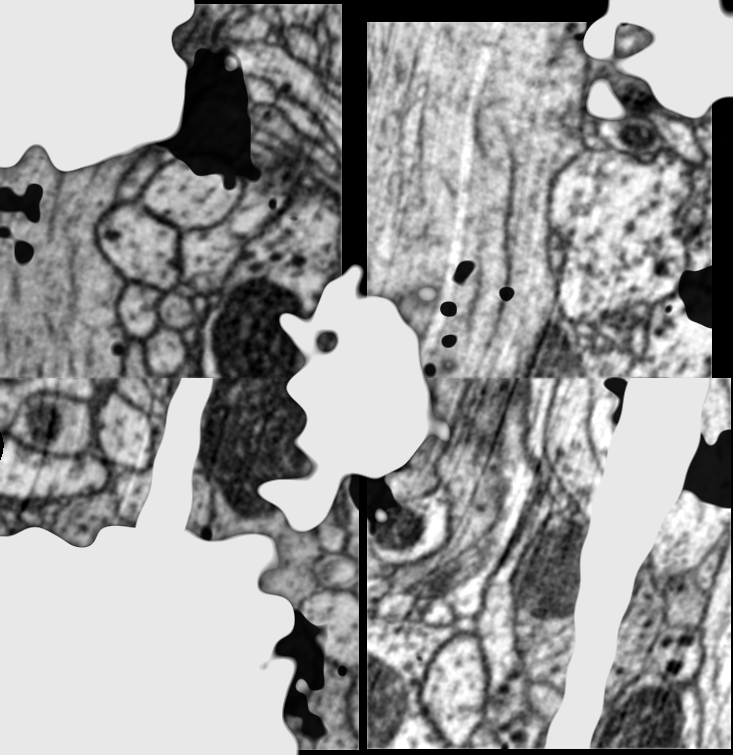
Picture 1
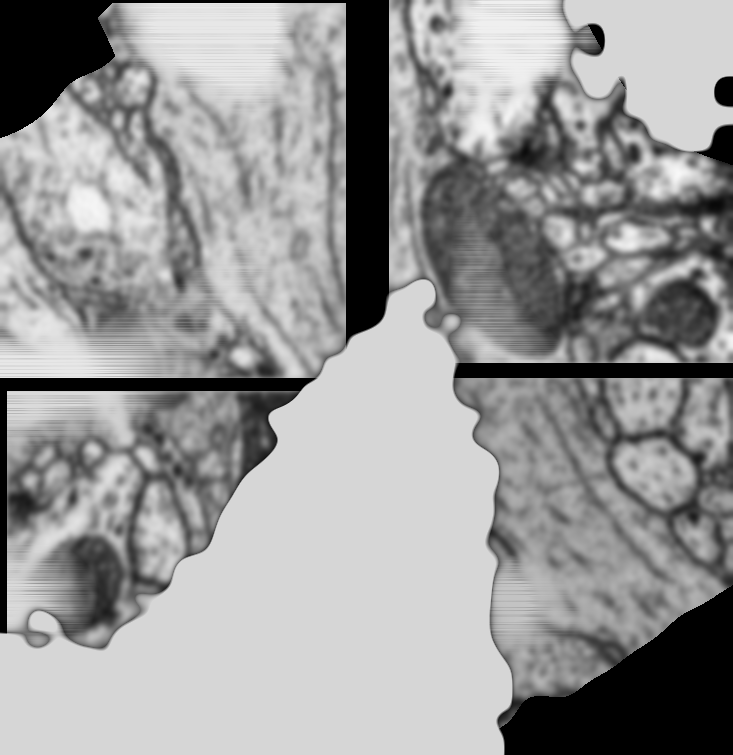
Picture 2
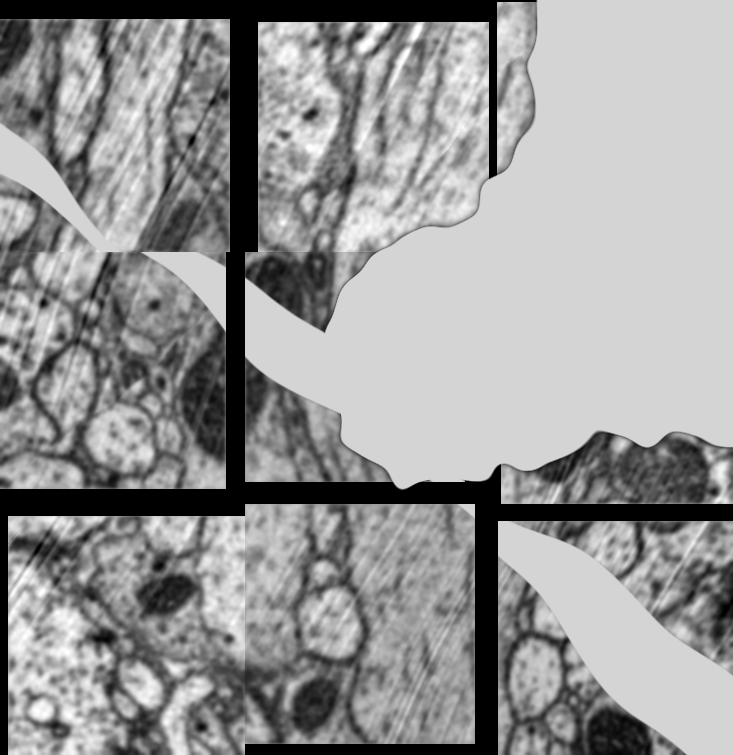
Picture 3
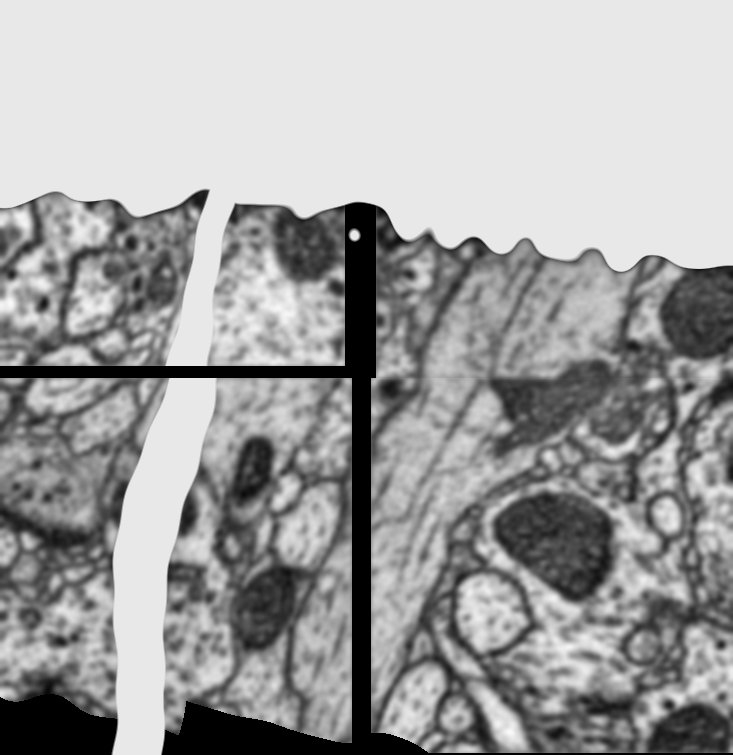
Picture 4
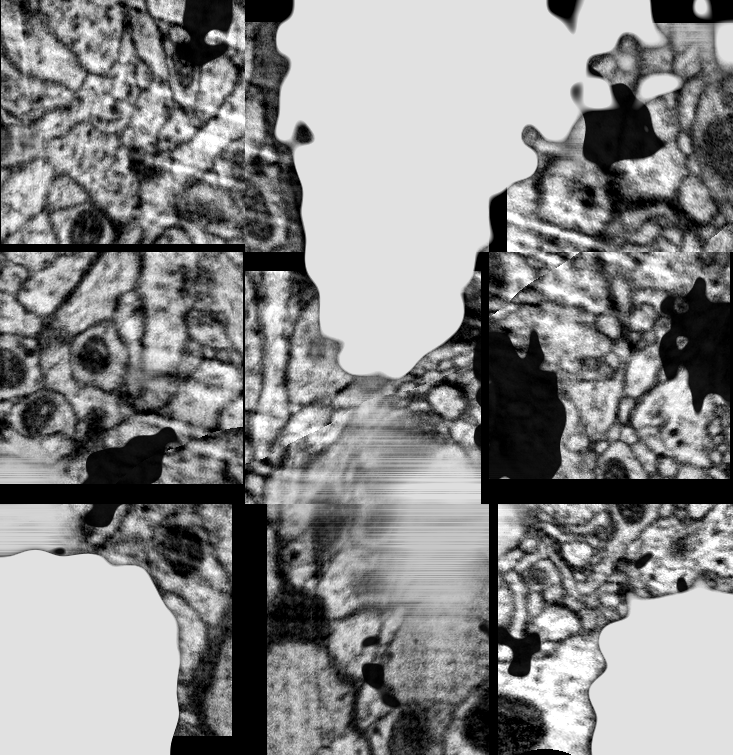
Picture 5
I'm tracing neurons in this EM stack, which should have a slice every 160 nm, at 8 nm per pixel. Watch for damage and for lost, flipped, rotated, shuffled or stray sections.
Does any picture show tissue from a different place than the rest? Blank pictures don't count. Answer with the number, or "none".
5

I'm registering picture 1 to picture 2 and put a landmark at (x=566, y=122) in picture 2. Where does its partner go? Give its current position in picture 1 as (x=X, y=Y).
(x=668, y=333)

